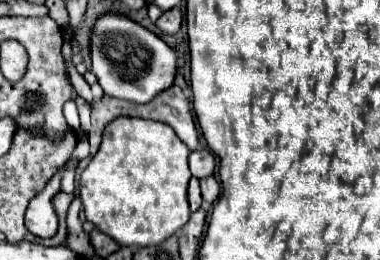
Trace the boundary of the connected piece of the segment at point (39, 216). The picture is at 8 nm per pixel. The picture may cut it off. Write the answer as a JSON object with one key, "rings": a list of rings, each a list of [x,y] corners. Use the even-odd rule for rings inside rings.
{"rings":[[[69,158],[67,164],[47,182],[47,186],[33,198],[25,213],[25,226],[35,236],[49,238],[57,232],[57,214],[51,206],[51,198],[61,190],[61,178],[65,168],[75,168],[79,164],[77,158]]]}

